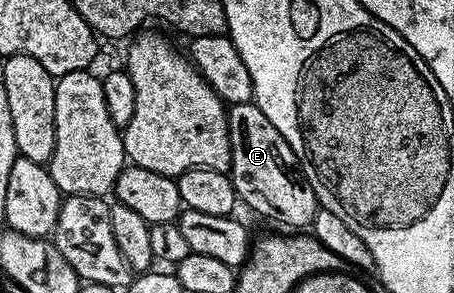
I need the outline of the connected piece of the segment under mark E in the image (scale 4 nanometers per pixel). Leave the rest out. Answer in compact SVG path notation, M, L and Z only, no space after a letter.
M255 102L232 105L228 114L231 179L240 203L277 224L286 224L289 227L286 229L308 229L319 211L317 195L301 173L291 146L287 146L287 138L271 126L267 114Z

